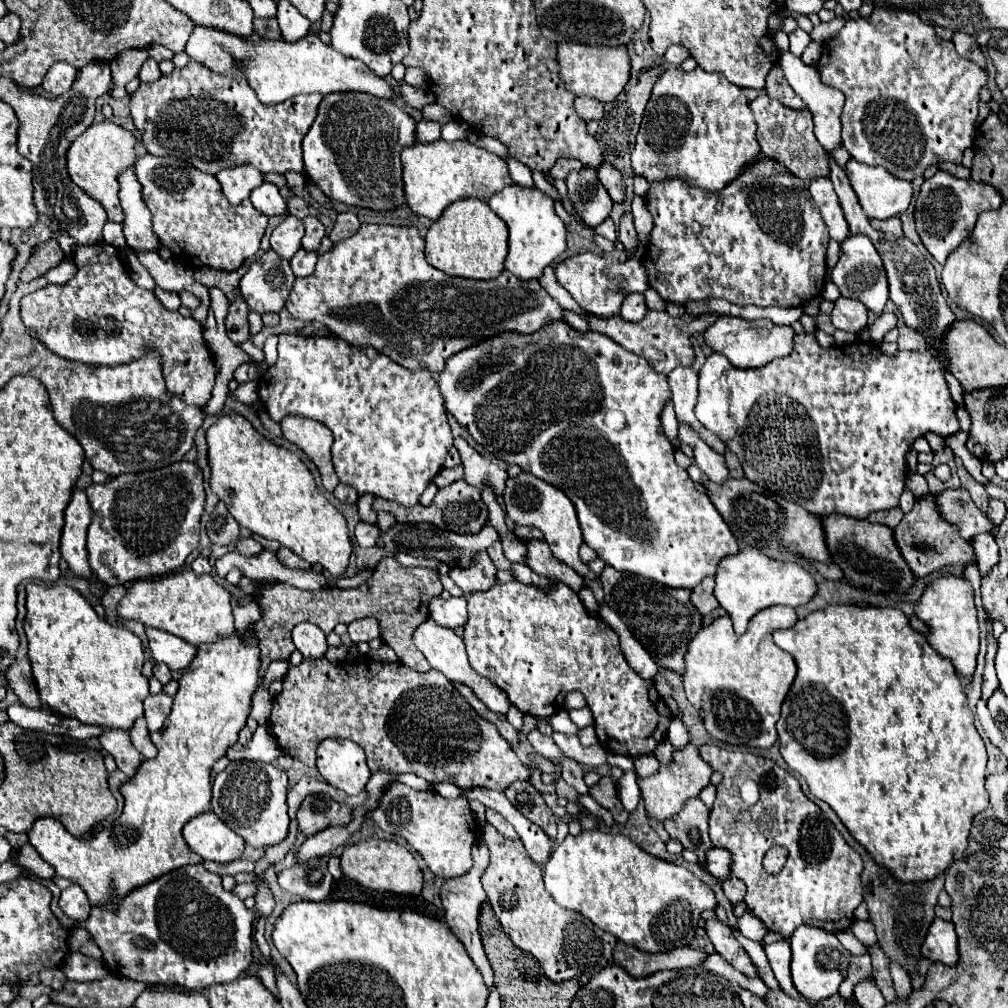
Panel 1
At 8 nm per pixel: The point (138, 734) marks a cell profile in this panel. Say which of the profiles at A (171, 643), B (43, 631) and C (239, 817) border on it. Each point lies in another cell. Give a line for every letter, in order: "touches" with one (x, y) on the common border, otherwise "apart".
A: apart
B: touches (133, 722)
C: apart

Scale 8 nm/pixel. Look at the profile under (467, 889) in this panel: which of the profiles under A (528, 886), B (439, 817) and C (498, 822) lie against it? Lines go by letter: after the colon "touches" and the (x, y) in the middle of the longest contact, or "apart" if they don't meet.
A: touches (486, 867)
B: touches (471, 864)
C: apart

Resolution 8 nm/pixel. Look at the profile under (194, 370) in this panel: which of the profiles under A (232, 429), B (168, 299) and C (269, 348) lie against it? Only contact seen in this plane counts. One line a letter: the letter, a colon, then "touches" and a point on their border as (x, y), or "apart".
A: apart
B: touches (161, 304)
C: apart

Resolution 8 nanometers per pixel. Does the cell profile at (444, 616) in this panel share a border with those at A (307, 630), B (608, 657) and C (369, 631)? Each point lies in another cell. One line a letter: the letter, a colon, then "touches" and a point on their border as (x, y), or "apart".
A: apart
B: touches (466, 612)
C: apart

